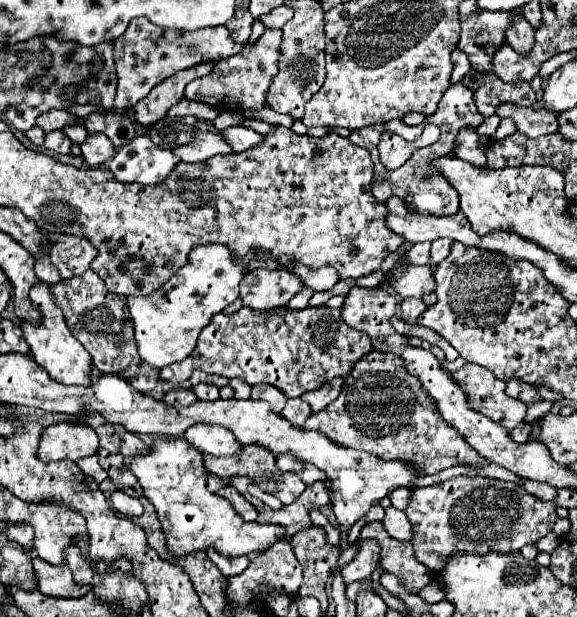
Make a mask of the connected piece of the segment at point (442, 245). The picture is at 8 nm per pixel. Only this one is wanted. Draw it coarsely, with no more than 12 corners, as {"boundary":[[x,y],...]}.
{"boundary":[[434,241],[430,265],[438,265],[450,253],[452,241]]}

